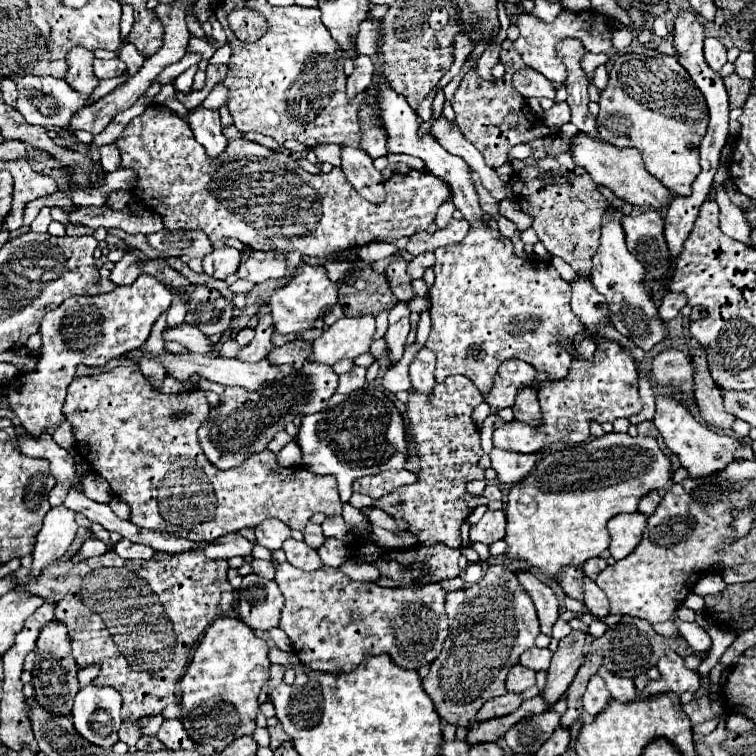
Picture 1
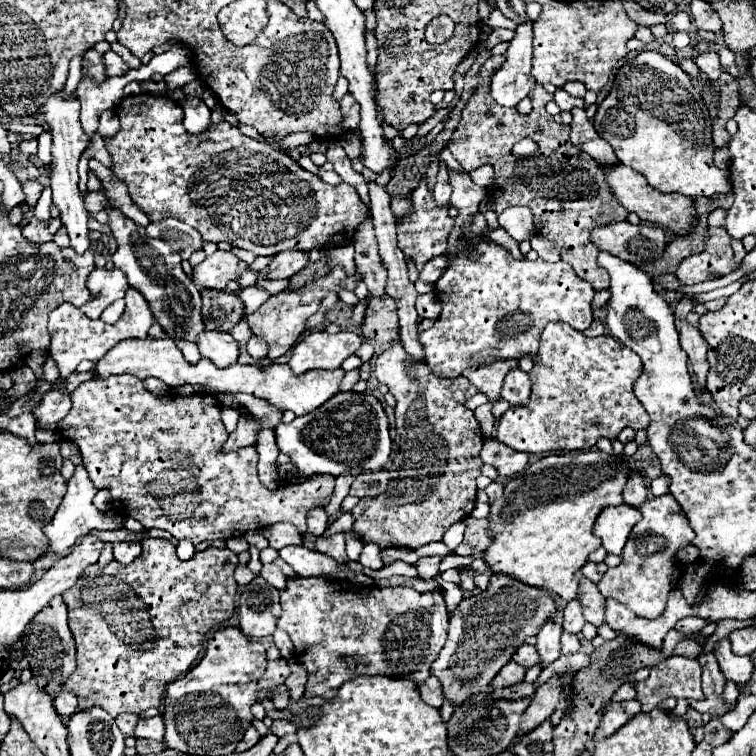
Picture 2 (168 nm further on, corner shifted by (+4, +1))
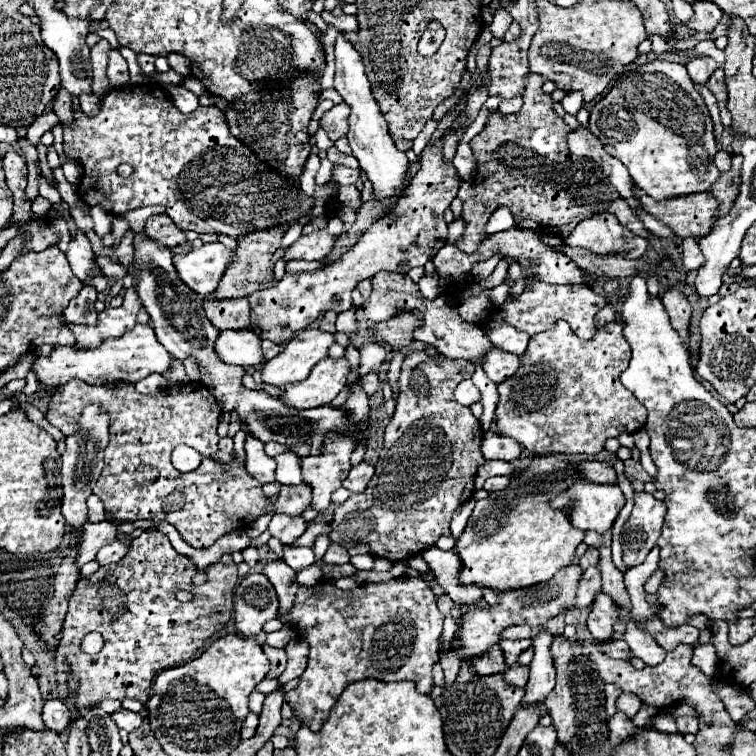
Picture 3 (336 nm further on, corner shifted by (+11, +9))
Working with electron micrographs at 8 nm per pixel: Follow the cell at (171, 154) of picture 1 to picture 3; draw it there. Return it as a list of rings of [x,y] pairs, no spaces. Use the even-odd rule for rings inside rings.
[[[153,82],[143,86],[111,88],[101,98],[99,112],[95,116],[87,116],[77,110],[73,112],[73,120],[75,122],[71,126],[63,126],[63,152],[69,160],[81,164],[83,180],[79,184],[79,196],[91,208],[101,206],[105,212],[121,216],[129,210],[161,204],[181,230],[193,230],[197,234],[213,232],[237,238],[245,232],[253,232],[253,228],[269,228],[269,224],[277,224],[277,220],[289,220],[291,224],[303,214],[327,214],[329,204],[333,202],[331,182],[327,186],[317,186],[315,196],[311,198],[307,194],[293,196],[293,192],[285,192],[277,176],[273,172],[265,172],[265,168],[257,164],[253,152],[231,136],[229,124],[217,106],[199,106],[191,114],[181,114]],[[123,162],[133,168],[133,174],[127,178],[117,174],[117,168]]]

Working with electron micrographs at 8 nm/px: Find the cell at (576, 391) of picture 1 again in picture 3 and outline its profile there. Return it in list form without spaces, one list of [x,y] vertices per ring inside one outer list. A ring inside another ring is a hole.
[[[613,320],[603,326],[593,340],[581,340],[565,322],[559,322],[547,332],[531,336],[517,372],[509,380],[497,384],[499,404],[495,424],[499,428],[499,434],[517,440],[535,456],[599,454],[605,448],[607,438],[617,438],[623,432],[633,434],[641,430],[647,420],[645,406],[637,402],[633,392],[629,392],[619,380],[621,372],[629,366],[629,360],[631,346],[623,336],[621,320]]]

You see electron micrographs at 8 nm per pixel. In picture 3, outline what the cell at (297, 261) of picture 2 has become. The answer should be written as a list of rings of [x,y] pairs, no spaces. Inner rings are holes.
[[[327,230],[313,232],[309,236],[301,236],[285,254],[287,260],[323,260],[335,248],[337,236]]]

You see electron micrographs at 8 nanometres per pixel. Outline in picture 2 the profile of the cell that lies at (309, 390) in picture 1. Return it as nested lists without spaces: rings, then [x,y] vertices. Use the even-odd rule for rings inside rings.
[[[240,408],[240,418],[238,418],[238,424],[236,424],[236,430],[228,434],[228,440],[226,440],[222,450],[232,452],[232,450],[238,450],[238,448],[256,444],[260,428],[262,428],[262,422],[254,414],[250,414],[248,410]]]

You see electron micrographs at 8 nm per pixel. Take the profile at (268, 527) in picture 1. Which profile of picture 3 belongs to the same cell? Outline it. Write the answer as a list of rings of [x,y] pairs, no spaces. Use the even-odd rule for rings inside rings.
[[[275,514],[271,524],[269,524],[269,532],[279,538],[283,544],[291,544],[293,540],[297,540],[305,530],[307,530],[307,522],[301,516],[285,516],[285,514]]]

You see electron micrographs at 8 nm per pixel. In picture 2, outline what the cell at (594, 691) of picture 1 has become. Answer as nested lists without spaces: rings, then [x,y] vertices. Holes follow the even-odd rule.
[[[608,702],[604,706],[602,718],[600,718],[600,734],[610,736],[612,732],[616,732],[616,728],[624,726],[628,722],[628,714],[622,710],[622,706],[618,702]]]

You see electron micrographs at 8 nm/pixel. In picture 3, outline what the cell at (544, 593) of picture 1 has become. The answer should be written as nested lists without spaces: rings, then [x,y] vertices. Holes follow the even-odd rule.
[[[541,630],[539,636],[533,640],[535,656],[529,664],[531,676],[525,686],[525,696],[523,696],[521,706],[541,704],[555,686],[555,668],[553,668],[553,660],[549,652],[549,640],[553,640],[553,636],[545,630]]]

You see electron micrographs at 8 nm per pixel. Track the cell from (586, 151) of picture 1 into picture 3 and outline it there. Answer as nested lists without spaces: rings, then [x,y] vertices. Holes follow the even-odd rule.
[[[635,188],[635,192],[637,200],[641,200],[643,210],[653,214],[657,220],[665,222],[681,238],[685,236],[703,238],[705,234],[711,232],[717,220],[719,202],[709,192],[703,192],[701,196],[683,196],[679,200],[659,200],[659,202],[641,194],[639,188]]]

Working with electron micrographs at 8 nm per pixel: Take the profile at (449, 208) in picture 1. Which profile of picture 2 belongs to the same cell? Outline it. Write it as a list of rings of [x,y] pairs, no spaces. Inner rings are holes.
[[[442,162],[442,164],[440,164],[440,172],[438,172],[438,182],[436,182],[436,186],[434,186],[434,200],[436,200],[436,204],[440,204],[440,206],[448,206],[448,202],[450,202],[450,192],[452,192],[452,188],[448,188],[448,184],[444,184],[444,168],[446,168],[446,164]]]

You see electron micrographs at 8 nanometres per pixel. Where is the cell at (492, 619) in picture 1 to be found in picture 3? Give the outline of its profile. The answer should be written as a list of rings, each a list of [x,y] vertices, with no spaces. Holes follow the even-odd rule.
[[[573,562],[567,568],[561,568],[561,572],[557,572],[553,580],[545,584],[535,584],[533,588],[521,588],[519,592],[501,592],[497,606],[471,608],[461,618],[461,628],[457,630],[457,640],[455,640],[457,648],[453,648],[453,652],[469,660],[471,656],[485,652],[485,648],[491,648],[493,644],[497,644],[501,640],[499,638],[501,630],[507,626],[513,626],[513,624],[543,626],[549,618],[557,616],[561,610],[575,608],[575,596],[577,596],[577,586],[581,576],[583,576],[583,570],[579,568],[577,562]]]

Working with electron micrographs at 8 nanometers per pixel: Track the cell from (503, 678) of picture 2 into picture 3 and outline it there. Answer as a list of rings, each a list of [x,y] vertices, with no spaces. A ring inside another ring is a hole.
[[[495,644],[493,648],[485,650],[483,654],[479,656],[473,656],[471,660],[471,668],[481,674],[481,676],[489,676],[489,674],[499,674],[507,668],[505,660],[503,660],[503,652],[501,652],[501,646]]]

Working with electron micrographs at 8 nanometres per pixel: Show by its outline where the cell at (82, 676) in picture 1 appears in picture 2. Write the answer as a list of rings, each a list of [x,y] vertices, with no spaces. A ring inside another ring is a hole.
[[[60,692],[60,696],[54,698],[54,708],[62,718],[72,716],[72,712],[76,712],[76,694],[74,692]]]

